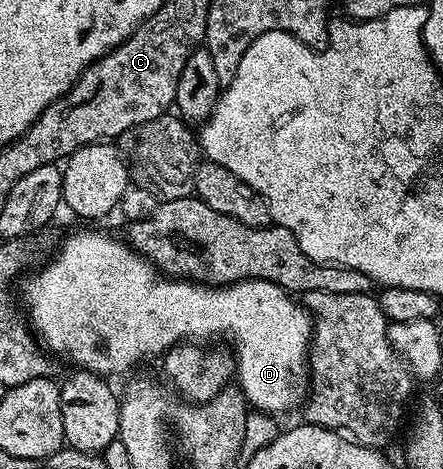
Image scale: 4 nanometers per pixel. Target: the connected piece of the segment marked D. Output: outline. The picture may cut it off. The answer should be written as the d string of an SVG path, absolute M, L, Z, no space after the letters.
M82 230L59 248L58 255L43 270L36 271L23 284L22 302L30 313L29 325L41 343L59 354L56 355L59 359L71 358L75 367L91 374L126 374L141 358L165 355L167 350L193 339L190 338L193 334L222 333L234 337L234 346L238 349L236 386L255 411L279 416L285 410L294 410L297 406L299 409L308 393L312 319L297 297L271 282L250 278L246 282L231 282L229 286L211 286L156 276L154 265L133 245L126 243L125 246L120 239L98 230Z

